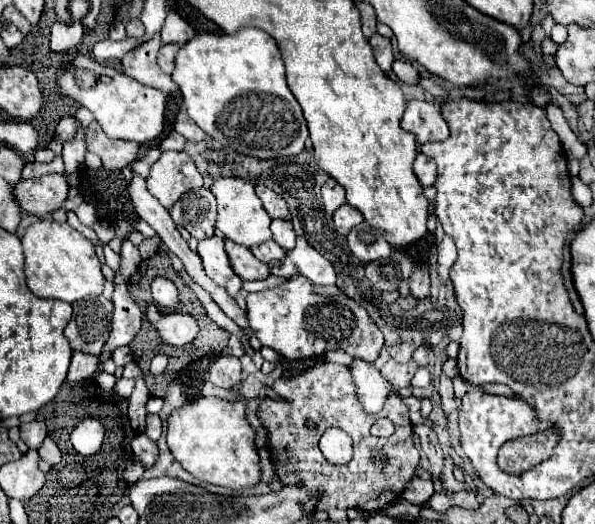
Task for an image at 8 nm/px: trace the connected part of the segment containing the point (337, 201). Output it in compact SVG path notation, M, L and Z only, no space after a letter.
M329 179L323 189L321 189L321 195L323 195L323 205L325 205L325 211L329 215L335 213L335 209L339 209L347 199L345 199L345 189L335 181L335 179Z

